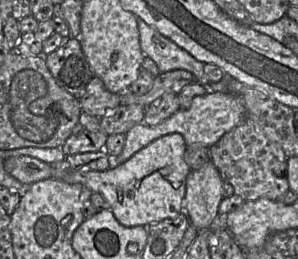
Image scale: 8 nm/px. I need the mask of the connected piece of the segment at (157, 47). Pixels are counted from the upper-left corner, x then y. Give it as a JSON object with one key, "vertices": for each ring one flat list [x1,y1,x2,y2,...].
{"vertices":[[138,17,137,24,141,50,145,56,156,63,160,73,186,70,192,73,195,81,201,85,209,82,204,73,205,63,195,59,187,51]]}

